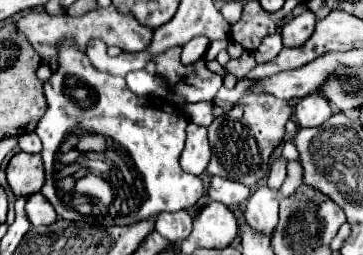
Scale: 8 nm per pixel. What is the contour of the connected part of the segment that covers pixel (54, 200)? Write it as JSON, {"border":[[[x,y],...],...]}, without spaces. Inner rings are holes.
{"border":[[[71,39],[59,43],[57,71],[45,81],[45,99],[47,111],[35,129],[43,141],[41,157],[47,175],[41,193],[59,217],[69,221],[89,219],[67,205],[67,193],[57,185],[57,181],[77,175],[77,143],[83,133],[97,133],[107,139],[105,157],[117,165],[117,177],[111,179],[111,183],[117,183],[113,209],[121,203],[121,225],[137,223],[163,211],[189,209],[207,195],[203,181],[185,173],[179,165],[179,155],[185,145],[185,127],[189,123],[185,113],[155,95],[135,95],[123,77],[99,71]]]}

